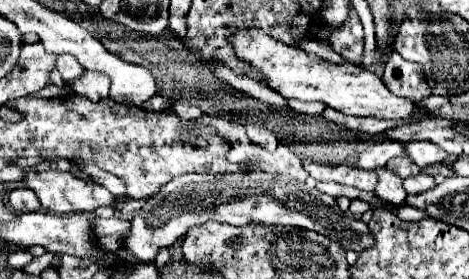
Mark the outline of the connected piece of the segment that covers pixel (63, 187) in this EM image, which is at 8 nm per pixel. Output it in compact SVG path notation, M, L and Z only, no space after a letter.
M27 168L23 172L21 180L29 190L33 190L41 206L49 210L51 214L69 214L69 212L95 212L99 206L111 206L113 194L107 192L103 186L91 182L91 180L81 180L73 176L71 172L61 172L61 170L43 170L39 172L37 168Z

